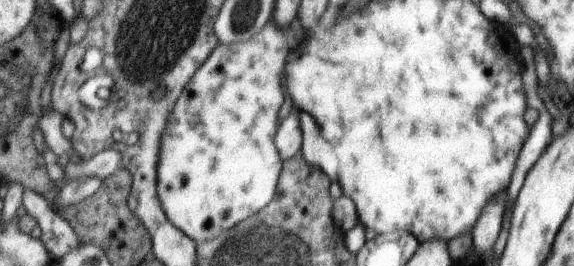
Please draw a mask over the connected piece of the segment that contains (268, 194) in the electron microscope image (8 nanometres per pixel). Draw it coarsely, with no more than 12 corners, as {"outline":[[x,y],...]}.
{"outline":[[287,35],[219,43],[161,137],[197,243],[269,205]]}

